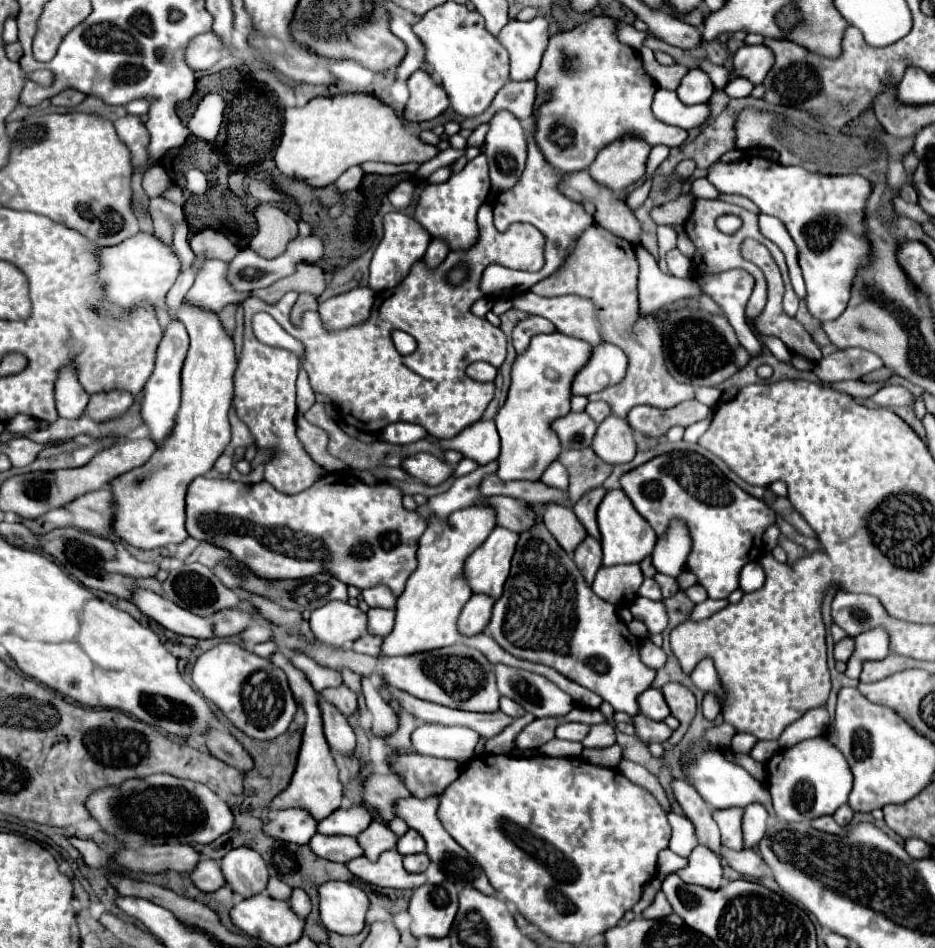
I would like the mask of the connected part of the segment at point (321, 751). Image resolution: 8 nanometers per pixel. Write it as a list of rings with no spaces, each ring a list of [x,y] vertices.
[[[274,653],[270,657],[272,663],[276,663],[276,667],[280,667],[286,675],[288,675],[288,683],[290,689],[294,693],[296,703],[306,711],[306,729],[302,735],[302,747],[300,747],[300,755],[298,755],[298,765],[296,771],[292,775],[292,781],[288,783],[288,787],[270,803],[272,809],[290,809],[290,807],[304,807],[306,811],[312,813],[314,819],[326,819],[332,811],[336,811],[340,807],[340,799],[342,799],[342,785],[338,781],[338,767],[336,761],[330,753],[330,747],[324,739],[324,729],[322,729],[322,711],[320,711],[320,693],[316,693],[316,689],[312,687],[312,683],[308,683],[308,677],[292,667],[292,661],[282,655],[282,653]]]

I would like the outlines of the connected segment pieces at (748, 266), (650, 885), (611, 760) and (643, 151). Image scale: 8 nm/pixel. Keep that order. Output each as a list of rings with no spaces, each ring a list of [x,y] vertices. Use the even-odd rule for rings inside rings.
[[[696,199],[694,211],[692,211],[690,219],[688,219],[684,225],[690,225],[690,239],[692,239],[694,245],[696,245],[696,255],[694,255],[694,259],[692,259],[692,261],[698,261],[696,273],[704,273],[704,271],[706,271],[706,273],[720,273],[720,271],[726,271],[726,269],[742,267],[744,271],[748,271],[748,273],[756,279],[752,297],[750,297],[748,307],[746,307],[746,315],[748,315],[748,317],[760,315],[762,309],[764,309],[764,305],[766,305],[766,279],[764,279],[760,267],[756,267],[754,263],[746,261],[746,259],[740,255],[740,245],[742,245],[744,239],[756,239],[758,243],[768,245],[768,251],[772,253],[774,261],[778,263],[778,267],[780,267],[780,271],[782,271],[782,277],[784,277],[784,285],[786,285],[784,311],[786,311],[788,315],[796,315],[796,309],[798,309],[800,299],[798,299],[798,295],[794,293],[794,289],[792,289],[792,285],[790,285],[790,277],[788,277],[788,267],[786,267],[786,263],[784,263],[784,255],[782,255],[782,251],[780,251],[772,241],[768,241],[768,239],[758,231],[758,215],[754,215],[754,213],[750,213],[750,211],[738,207],[738,205],[730,205],[730,203],[724,203],[724,201],[718,201],[718,199],[712,199],[712,201],[710,201],[710,199]],[[728,213],[738,215],[738,217],[744,221],[744,225],[742,225],[734,235],[724,235],[724,233],[716,227],[716,219],[718,219],[720,215],[728,215]]]
[[[654,878],[649,881],[643,889],[642,897],[640,901],[633,907],[632,911],[640,916],[644,909],[649,907],[656,896],[656,893],[661,889],[661,881],[658,878]]]
[[[618,743],[606,747],[606,749],[584,749],[582,757],[594,765],[602,765],[602,767],[616,767],[622,759],[622,749],[618,747]]]
[[[624,135],[598,153],[590,167],[590,175],[598,183],[620,193],[644,177],[650,151],[652,147],[642,137]]]

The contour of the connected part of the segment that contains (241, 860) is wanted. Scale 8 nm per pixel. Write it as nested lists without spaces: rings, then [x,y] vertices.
[[[250,847],[230,849],[222,859],[222,871],[228,885],[242,897],[252,897],[266,889],[268,867],[262,855]]]

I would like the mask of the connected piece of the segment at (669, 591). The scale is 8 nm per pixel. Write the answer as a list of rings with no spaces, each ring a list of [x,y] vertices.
[[[658,573],[654,579],[660,583],[660,587],[662,587],[662,595],[664,595],[664,597],[672,597],[672,595],[676,595],[676,593],[680,591],[678,581],[672,579],[672,577],[666,577],[666,575],[660,575],[660,573]]]

